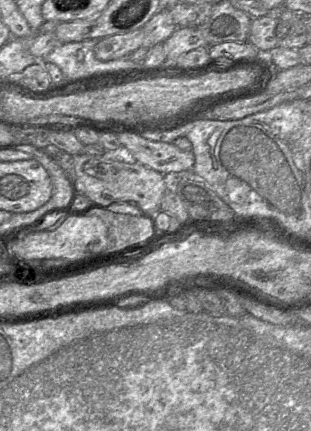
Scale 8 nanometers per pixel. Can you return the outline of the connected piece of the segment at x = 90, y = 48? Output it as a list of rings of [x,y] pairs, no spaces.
[[[86,39],[79,42],[60,43],[46,57],[48,63],[57,65],[64,75],[65,83],[92,80],[101,76],[123,75],[142,65],[128,56],[110,61],[100,61],[95,57],[94,48],[99,39]]]

